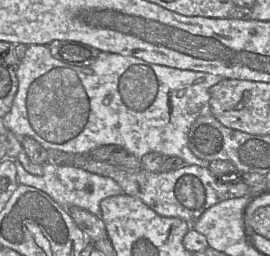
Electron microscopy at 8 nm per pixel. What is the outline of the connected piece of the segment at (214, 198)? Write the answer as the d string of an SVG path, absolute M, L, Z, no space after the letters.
M48 150L49 162L58 165L72 165L88 172L115 180L123 193L142 200L157 214L164 217L176 217L186 221L190 226L211 206L232 198L251 196L250 187L243 181L223 183L218 181L208 167L184 165L168 172L148 172L140 169L137 172L127 172L114 164L93 160L86 154L73 154L57 150Z

